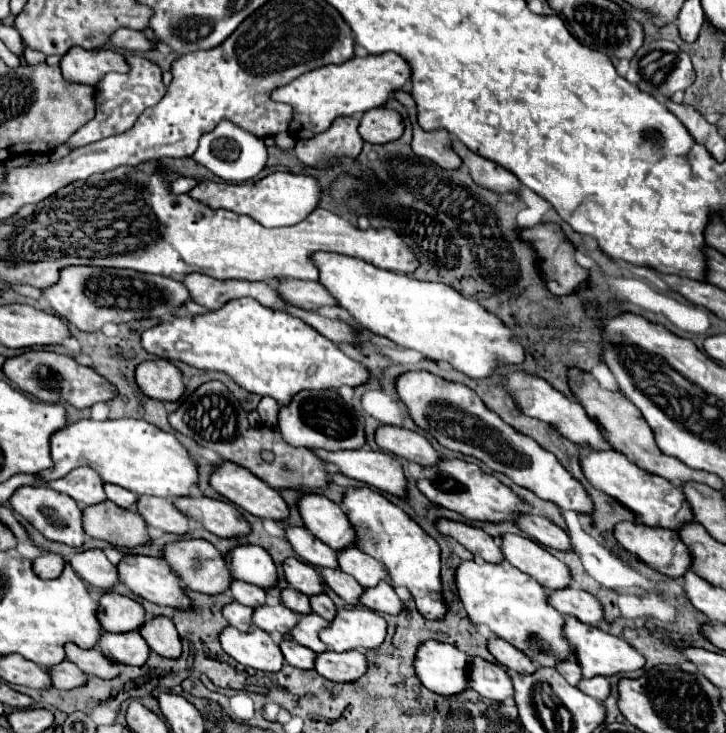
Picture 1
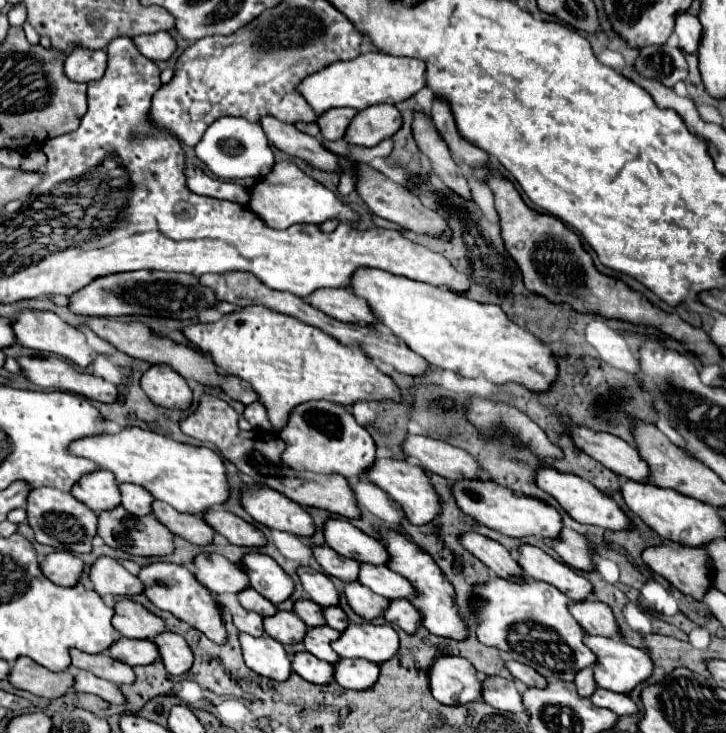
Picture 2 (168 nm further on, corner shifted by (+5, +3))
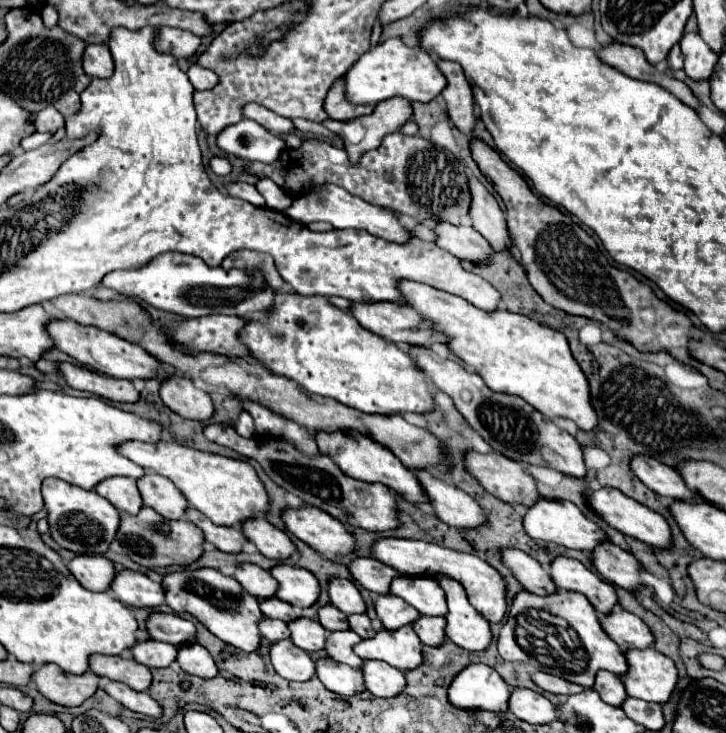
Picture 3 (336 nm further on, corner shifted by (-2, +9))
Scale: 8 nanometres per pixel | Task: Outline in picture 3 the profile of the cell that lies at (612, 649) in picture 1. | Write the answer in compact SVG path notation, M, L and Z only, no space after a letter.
M629 649L625 651L627 673L621 675L627 695L665 703L677 683L677 669L669 657L655 649Z

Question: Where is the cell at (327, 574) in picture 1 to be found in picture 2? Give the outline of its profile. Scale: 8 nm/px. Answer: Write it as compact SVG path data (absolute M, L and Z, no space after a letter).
M344 583L344 595L350 607L354 609L354 613L358 613L366 621L374 621L376 617L382 617L382 613L388 607L388 601L384 597L376 595L374 591L370 591L360 583Z

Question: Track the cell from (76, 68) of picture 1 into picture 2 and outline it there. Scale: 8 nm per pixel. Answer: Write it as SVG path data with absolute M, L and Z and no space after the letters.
M76 47L66 57L64 69L72 81L88 83L100 79L106 71L106 51L90 51L90 49Z

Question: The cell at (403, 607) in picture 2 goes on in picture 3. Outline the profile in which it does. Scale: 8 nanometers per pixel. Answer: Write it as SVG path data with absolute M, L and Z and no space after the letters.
M421 615L411 623L411 627L425 645L441 645L445 639L445 617Z

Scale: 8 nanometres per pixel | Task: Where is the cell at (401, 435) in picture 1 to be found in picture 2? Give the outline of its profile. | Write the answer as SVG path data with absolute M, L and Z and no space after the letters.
M408 435L404 443L406 455L420 463L424 469L442 475L450 481L454 479L486 479L478 461L460 447L430 437Z

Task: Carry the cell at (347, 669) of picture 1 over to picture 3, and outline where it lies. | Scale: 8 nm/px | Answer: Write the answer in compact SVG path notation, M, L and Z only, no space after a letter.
M367 659L363 661L361 671L363 671L365 689L371 691L375 697L395 697L401 693L405 685L403 673L383 661Z

